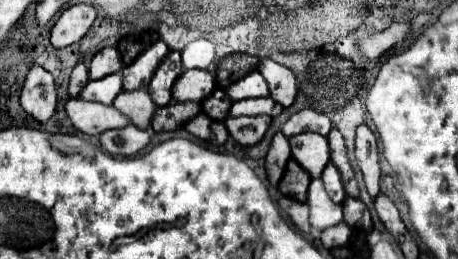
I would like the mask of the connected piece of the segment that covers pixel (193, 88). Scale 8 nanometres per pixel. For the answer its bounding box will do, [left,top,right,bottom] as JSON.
[171,70,215,102]

